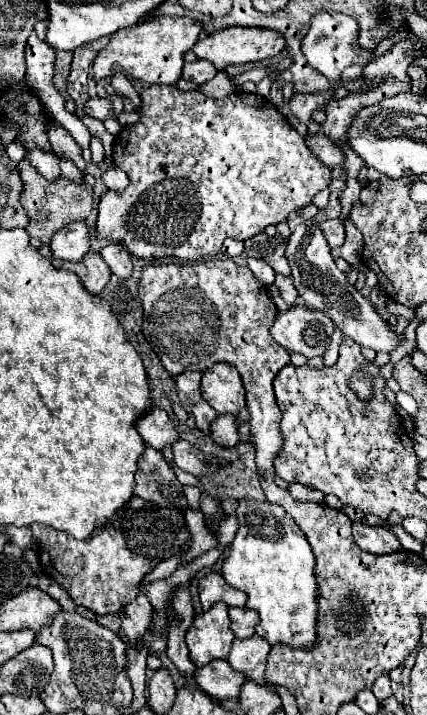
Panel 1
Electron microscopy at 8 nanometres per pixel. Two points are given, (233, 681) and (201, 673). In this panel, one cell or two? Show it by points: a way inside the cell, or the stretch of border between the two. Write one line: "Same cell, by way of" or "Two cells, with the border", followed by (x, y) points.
Same cell, by way of (219, 680)

